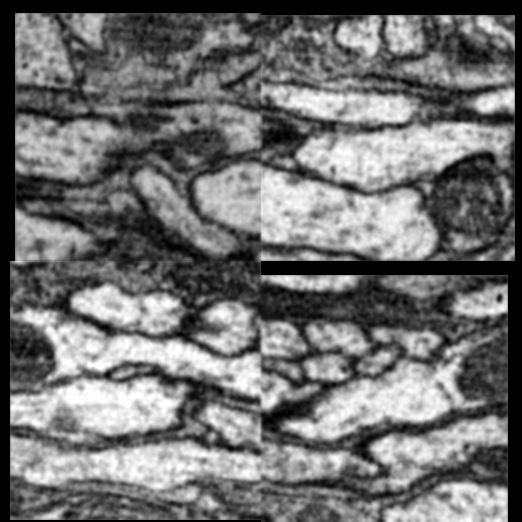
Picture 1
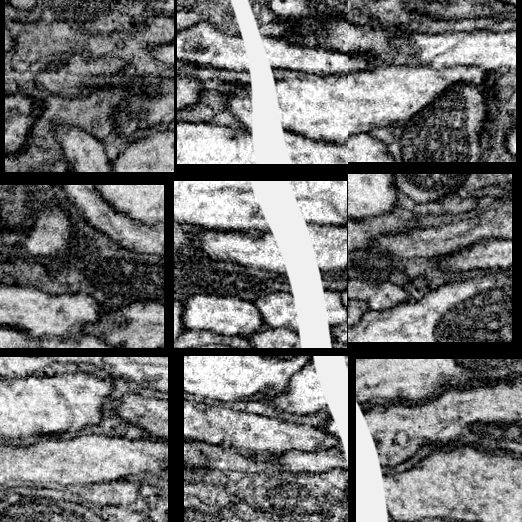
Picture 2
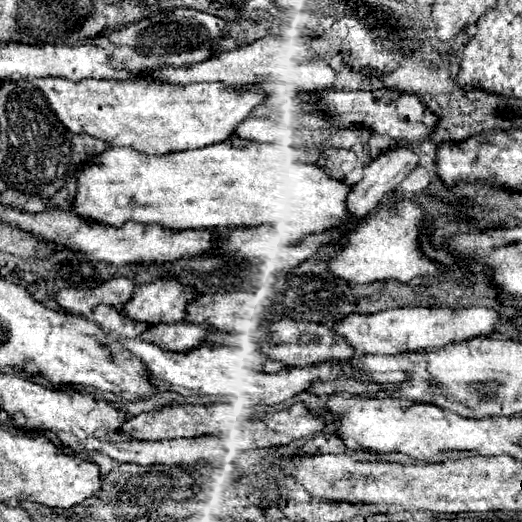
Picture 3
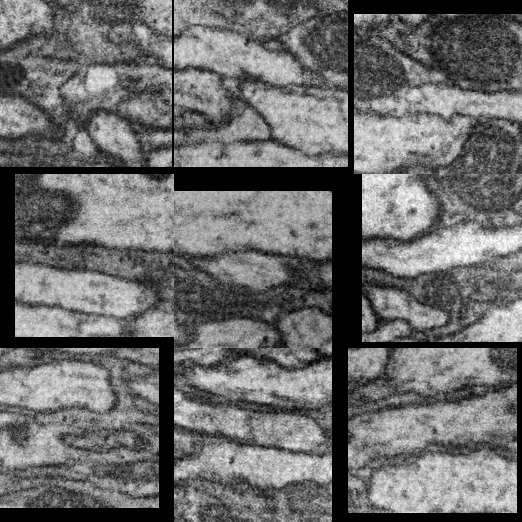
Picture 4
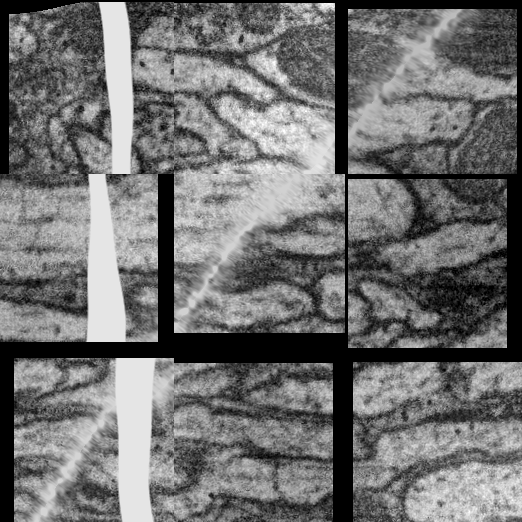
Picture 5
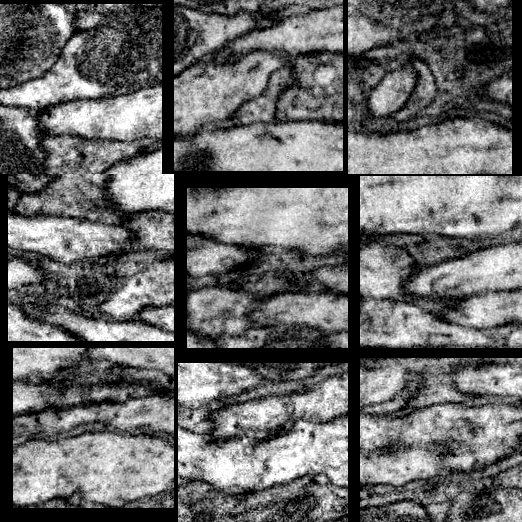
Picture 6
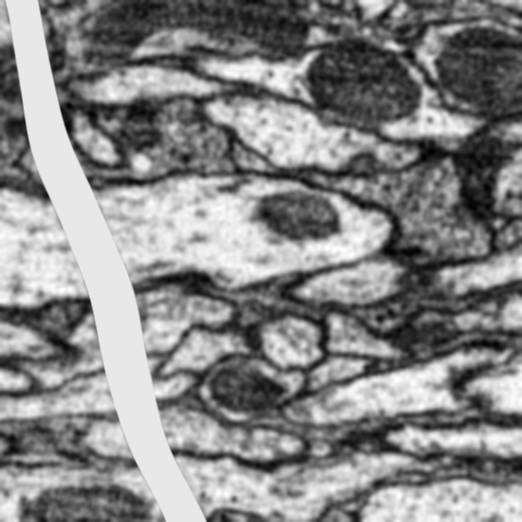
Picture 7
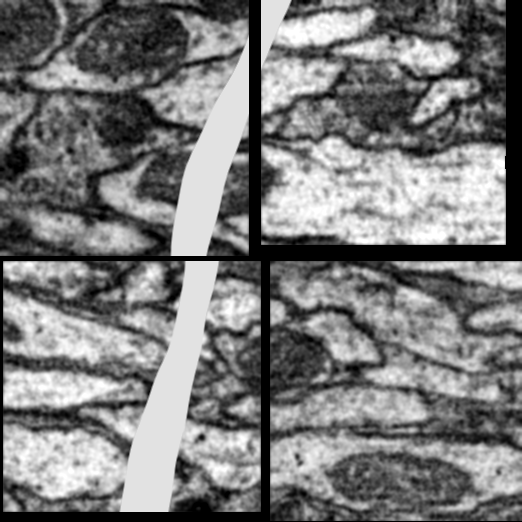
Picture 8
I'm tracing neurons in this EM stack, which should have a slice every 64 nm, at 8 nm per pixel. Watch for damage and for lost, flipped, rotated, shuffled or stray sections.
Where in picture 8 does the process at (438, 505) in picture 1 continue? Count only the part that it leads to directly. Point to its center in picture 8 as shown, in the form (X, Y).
(55, 465)

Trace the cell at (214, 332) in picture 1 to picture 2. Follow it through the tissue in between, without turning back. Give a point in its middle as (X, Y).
(144, 327)

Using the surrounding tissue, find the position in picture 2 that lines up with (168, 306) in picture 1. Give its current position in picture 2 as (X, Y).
(89, 308)

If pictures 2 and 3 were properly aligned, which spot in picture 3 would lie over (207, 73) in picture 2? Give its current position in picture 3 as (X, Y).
(259, 91)

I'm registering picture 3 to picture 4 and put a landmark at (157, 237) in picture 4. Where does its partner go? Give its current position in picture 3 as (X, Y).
(356, 267)

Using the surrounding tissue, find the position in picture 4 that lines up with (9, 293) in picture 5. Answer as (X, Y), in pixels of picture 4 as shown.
(58, 259)

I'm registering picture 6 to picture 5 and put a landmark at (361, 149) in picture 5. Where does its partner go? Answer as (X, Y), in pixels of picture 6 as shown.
(135, 141)

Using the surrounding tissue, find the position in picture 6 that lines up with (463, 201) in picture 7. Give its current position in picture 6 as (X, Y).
(30, 169)

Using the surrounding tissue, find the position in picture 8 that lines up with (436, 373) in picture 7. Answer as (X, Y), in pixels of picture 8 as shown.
(48, 320)

